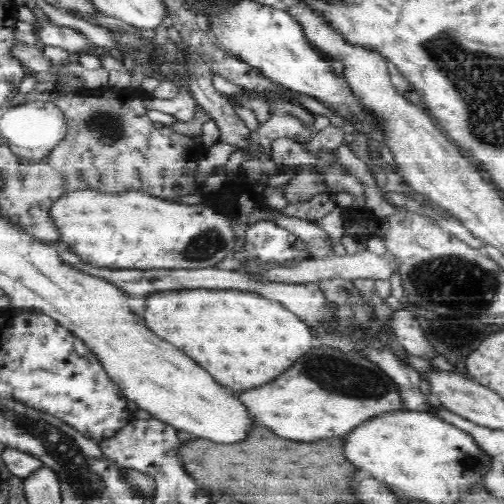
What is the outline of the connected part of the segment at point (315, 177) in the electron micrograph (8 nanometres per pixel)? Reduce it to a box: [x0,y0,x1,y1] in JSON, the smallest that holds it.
[280,168,328,204]

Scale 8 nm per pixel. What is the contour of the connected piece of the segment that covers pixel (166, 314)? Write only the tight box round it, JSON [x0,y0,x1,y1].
[142,288,318,393]

